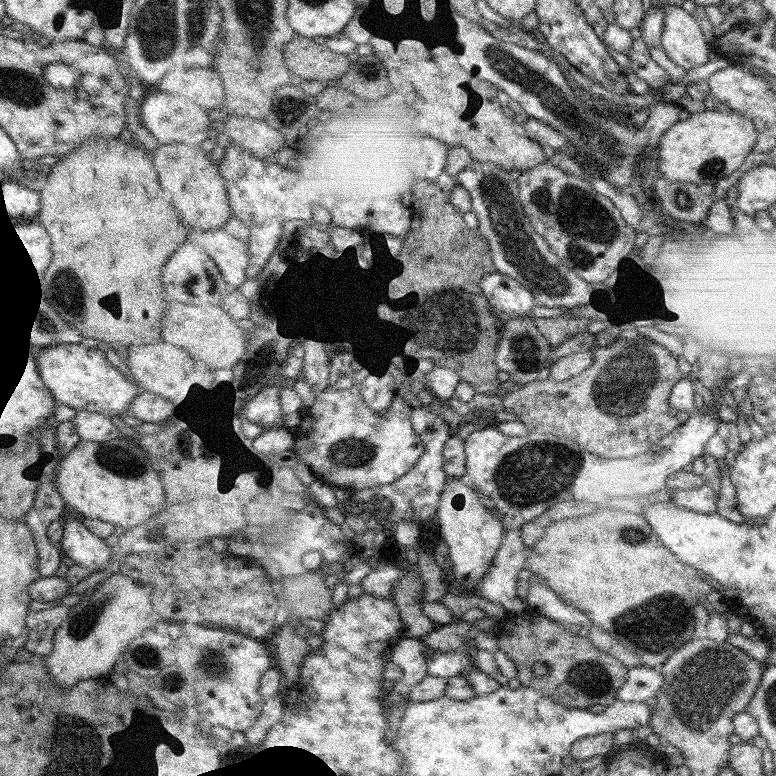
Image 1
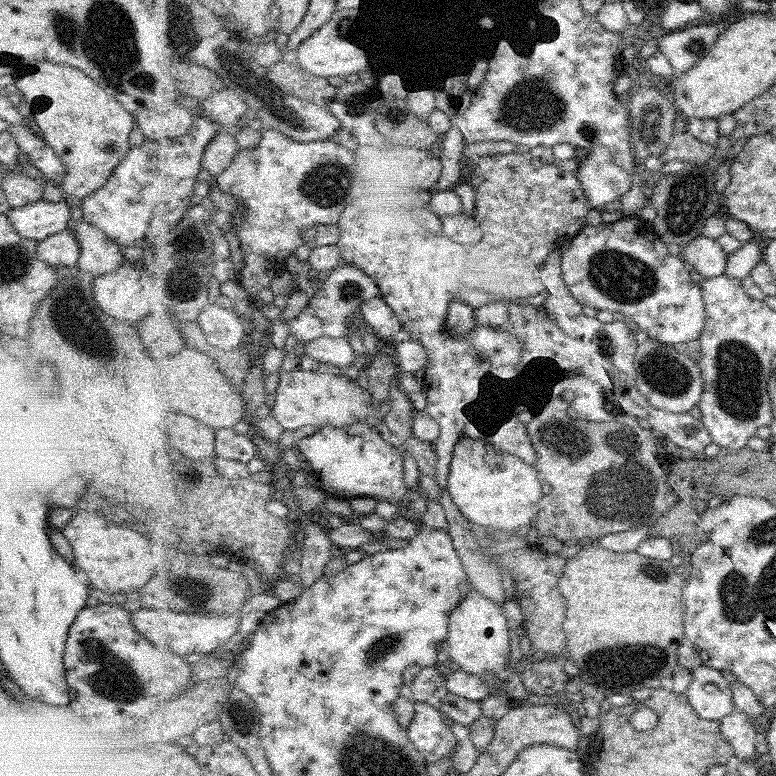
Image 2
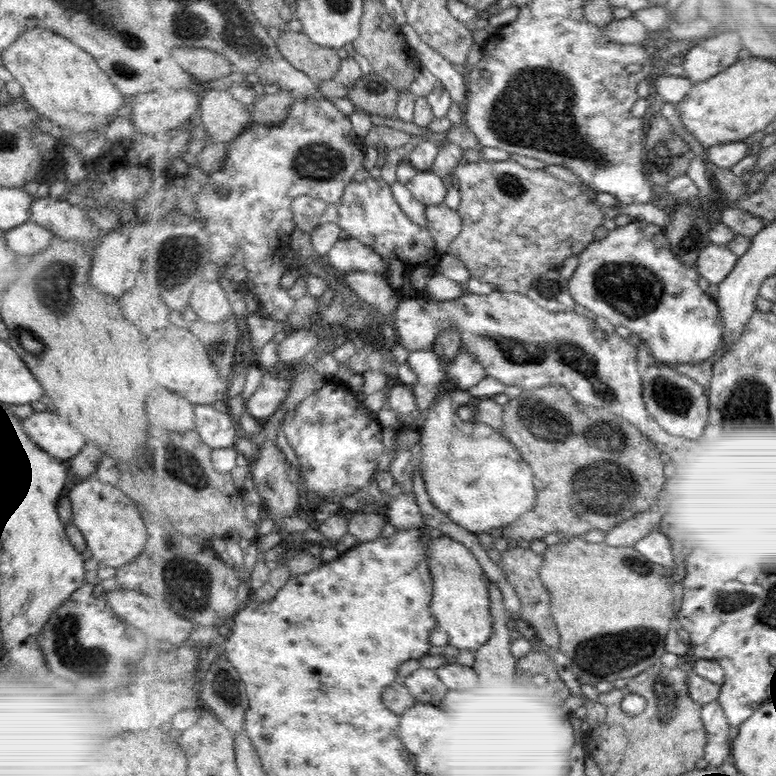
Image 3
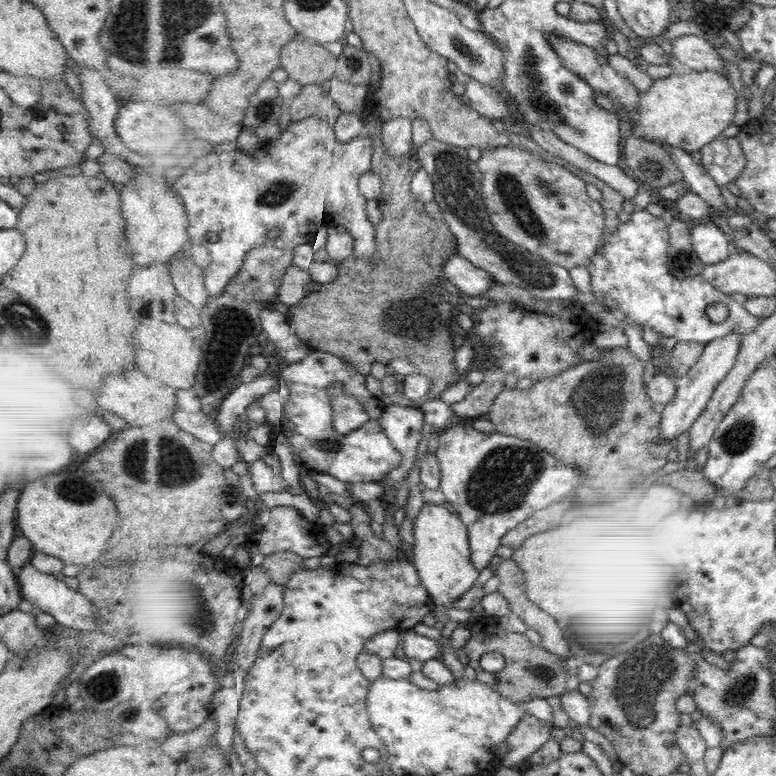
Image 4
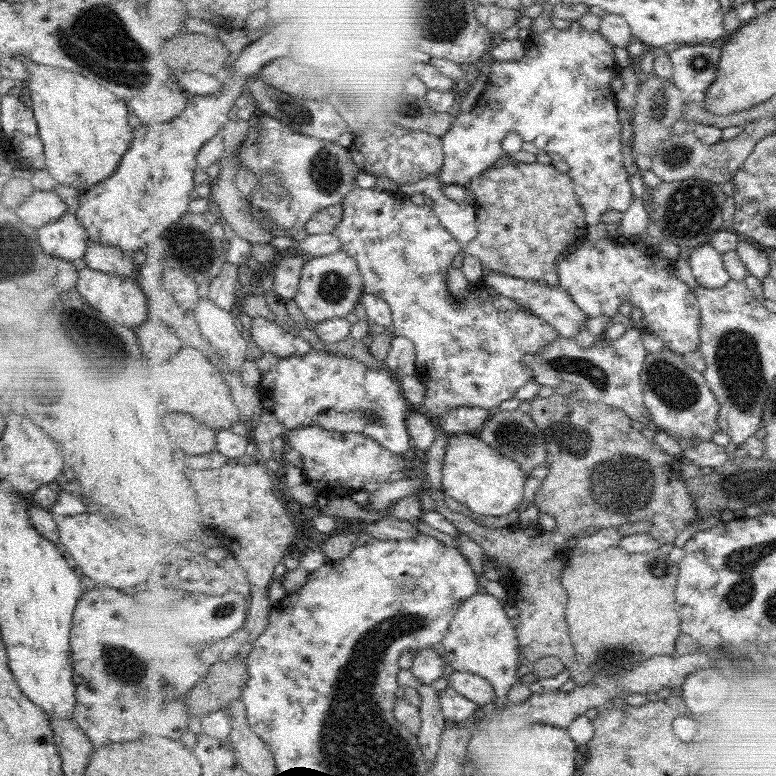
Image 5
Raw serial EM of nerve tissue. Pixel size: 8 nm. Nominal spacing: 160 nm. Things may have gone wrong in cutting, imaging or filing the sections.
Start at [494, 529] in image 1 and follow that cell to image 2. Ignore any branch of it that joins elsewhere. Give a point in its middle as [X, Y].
[479, 640]

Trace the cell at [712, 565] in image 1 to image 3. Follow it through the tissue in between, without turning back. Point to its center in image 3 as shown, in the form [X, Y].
[743, 624]

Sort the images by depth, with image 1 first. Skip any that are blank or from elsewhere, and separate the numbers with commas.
1, 4, 3, 2, 5

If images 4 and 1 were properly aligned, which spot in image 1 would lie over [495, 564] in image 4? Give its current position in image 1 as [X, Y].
[531, 561]

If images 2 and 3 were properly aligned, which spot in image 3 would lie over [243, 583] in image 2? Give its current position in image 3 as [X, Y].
[227, 571]

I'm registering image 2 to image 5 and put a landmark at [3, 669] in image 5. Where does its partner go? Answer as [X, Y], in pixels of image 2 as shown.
[10, 680]

